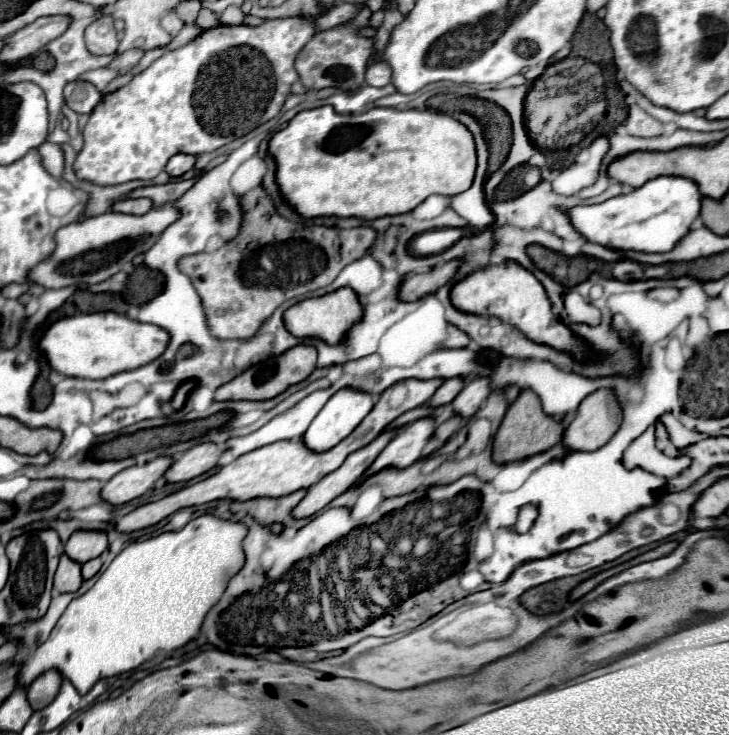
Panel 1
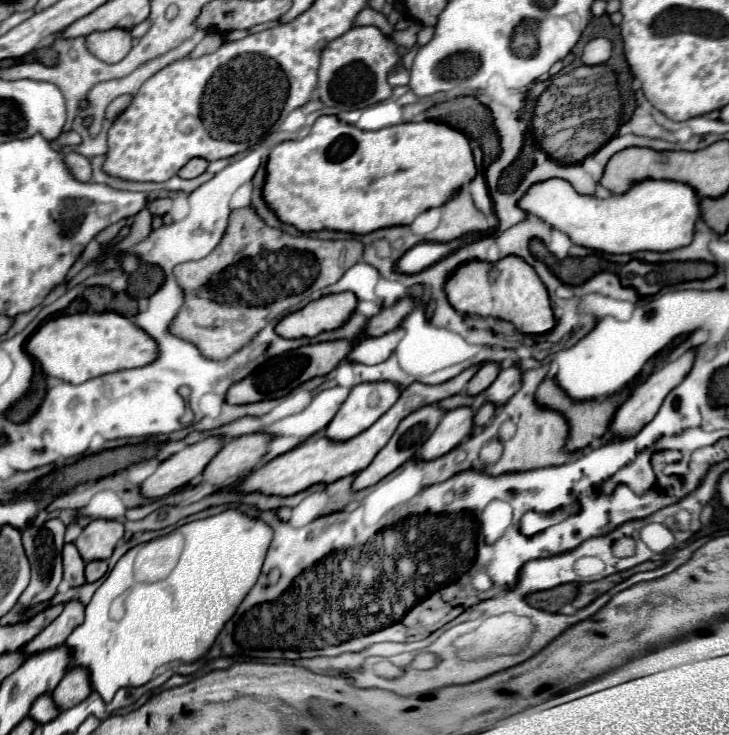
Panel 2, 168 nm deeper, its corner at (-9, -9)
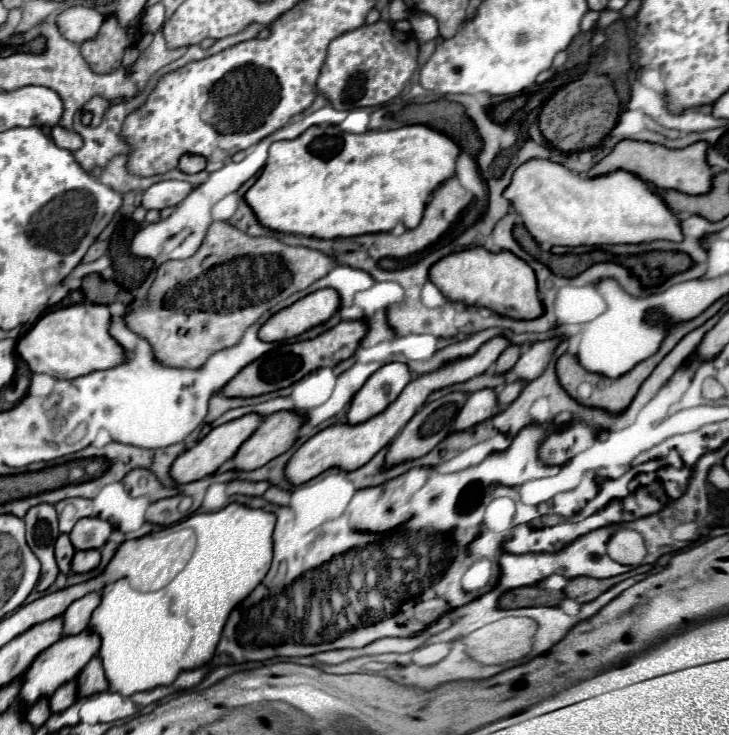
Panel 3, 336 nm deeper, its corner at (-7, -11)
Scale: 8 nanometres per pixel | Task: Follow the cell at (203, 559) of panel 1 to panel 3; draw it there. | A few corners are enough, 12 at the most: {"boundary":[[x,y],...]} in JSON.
{"boundary":[[192,514],[166,588],[104,590],[90,630],[110,690],[208,664],[270,570],[276,514]]}

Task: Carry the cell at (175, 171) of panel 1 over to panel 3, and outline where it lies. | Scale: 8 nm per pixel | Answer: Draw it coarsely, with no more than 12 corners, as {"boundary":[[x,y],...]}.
{"boundary":[[184,154],[178,168],[186,174],[196,174],[206,168],[206,158]]}

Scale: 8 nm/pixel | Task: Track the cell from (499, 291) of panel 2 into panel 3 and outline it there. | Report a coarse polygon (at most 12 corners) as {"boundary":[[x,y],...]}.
{"boundary":[[466,248],[428,274],[452,302],[510,318],[542,314],[534,270]]}

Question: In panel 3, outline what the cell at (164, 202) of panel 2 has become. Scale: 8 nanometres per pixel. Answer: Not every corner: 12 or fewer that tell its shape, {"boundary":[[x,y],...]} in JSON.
{"boundary":[[166,180],[144,192],[146,210],[180,204],[194,186]]}

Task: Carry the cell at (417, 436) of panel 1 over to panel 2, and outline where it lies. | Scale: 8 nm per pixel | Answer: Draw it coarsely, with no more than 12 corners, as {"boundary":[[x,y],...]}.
{"boundary":[[472,410],[446,412],[416,452],[436,460],[472,432]]}

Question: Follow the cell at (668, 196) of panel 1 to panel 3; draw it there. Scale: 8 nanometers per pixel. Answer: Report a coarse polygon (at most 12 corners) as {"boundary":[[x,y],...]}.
{"boundary":[[530,158],[504,198],[544,251],[682,240],[622,170]]}

